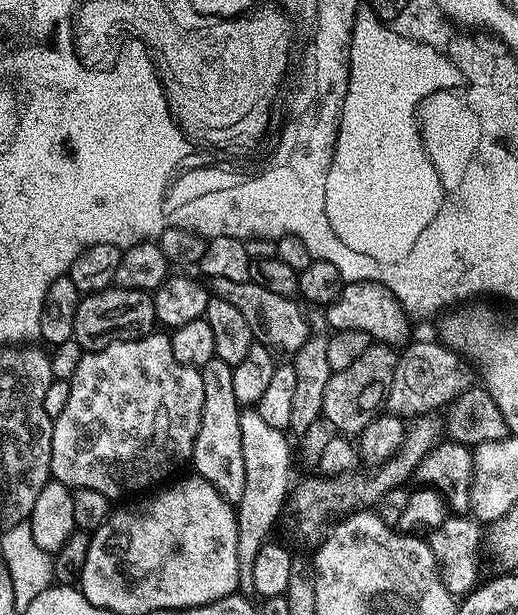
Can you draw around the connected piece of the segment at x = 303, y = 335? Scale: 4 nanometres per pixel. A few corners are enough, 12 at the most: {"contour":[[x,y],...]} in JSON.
{"contour":[[252,281],[212,282],[253,339],[288,356],[312,335],[293,297]]}

